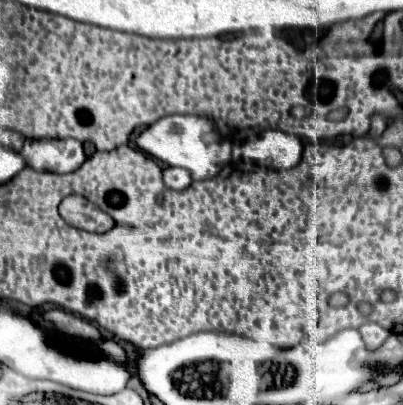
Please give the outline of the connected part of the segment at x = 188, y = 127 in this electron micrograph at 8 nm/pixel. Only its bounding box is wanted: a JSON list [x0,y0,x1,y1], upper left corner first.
[136,114,232,180]

